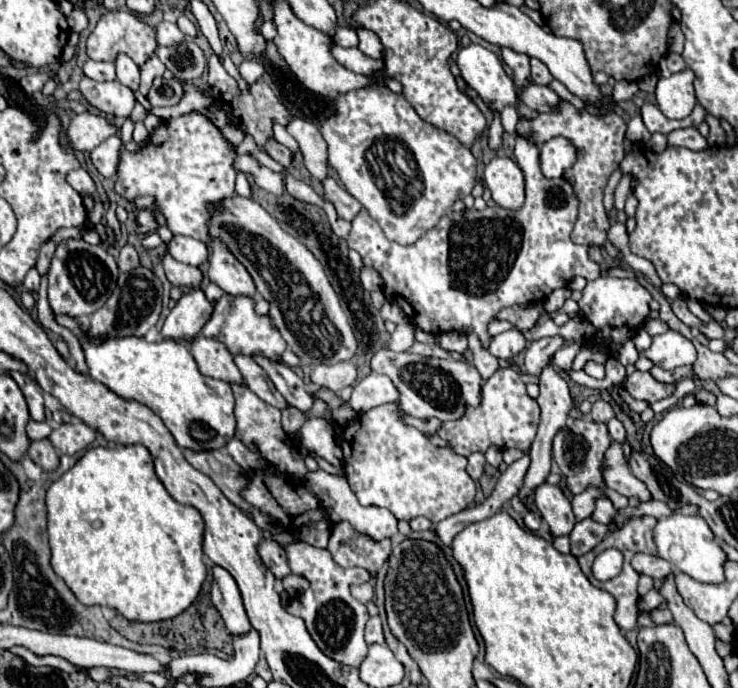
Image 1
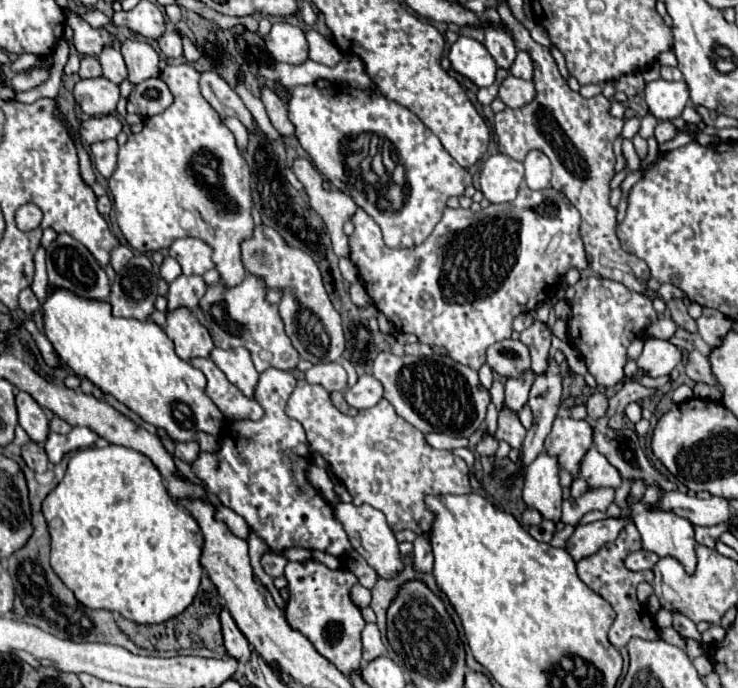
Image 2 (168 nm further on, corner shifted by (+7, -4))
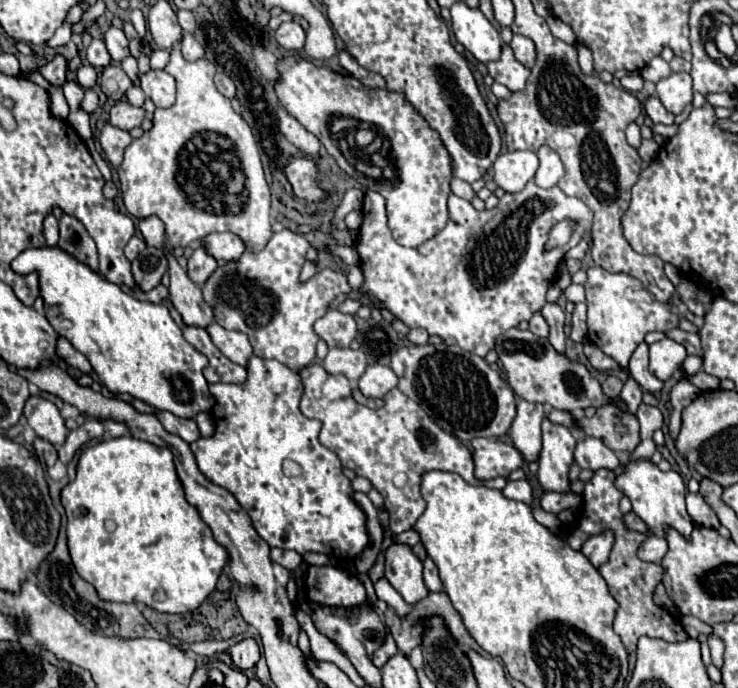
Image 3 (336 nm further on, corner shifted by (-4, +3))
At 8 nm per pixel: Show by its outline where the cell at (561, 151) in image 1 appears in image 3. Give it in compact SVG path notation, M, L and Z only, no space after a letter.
M542 146L538 150L538 158L540 158L540 168L536 172L534 182L540 188L552 188L552 186L556 186L558 180L564 176L564 166L562 166L560 156L552 148Z

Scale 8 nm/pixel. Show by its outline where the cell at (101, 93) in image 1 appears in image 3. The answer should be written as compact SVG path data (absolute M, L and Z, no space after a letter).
M108 64L104 70L102 70L102 76L100 76L100 86L102 86L102 92L112 98L112 100L120 100L124 96L124 92L132 86L132 80L126 76L126 72L120 68L120 64Z

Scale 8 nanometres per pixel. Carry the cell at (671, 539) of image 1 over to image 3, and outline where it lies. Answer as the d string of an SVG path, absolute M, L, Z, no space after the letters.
M632 460L632 462L622 464L622 472L616 476L614 484L618 490L622 490L630 498L632 512L636 516L640 516L656 536L664 536L666 526L676 528L682 536L690 536L694 522L686 512L686 504L684 504L686 486L678 472L674 472L674 470L662 472L650 460Z

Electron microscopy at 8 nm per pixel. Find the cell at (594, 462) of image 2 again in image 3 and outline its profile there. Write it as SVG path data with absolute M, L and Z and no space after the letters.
M582 438L576 444L574 450L574 460L580 468L586 468L586 458L588 458L588 468L590 470L600 470L600 468L608 468L608 470L618 470L620 468L620 460L616 458L616 454L608 448L600 439Z

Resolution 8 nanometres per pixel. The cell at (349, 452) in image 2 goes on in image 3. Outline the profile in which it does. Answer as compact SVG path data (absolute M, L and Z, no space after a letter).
M310 364L300 370L304 396L300 410L306 418L318 418L322 422L320 442L336 452L344 468L352 468L358 476L364 476L384 496L388 508L388 528L394 534L406 532L422 516L426 502L420 496L420 478L428 470L444 470L460 474L468 484L484 484L488 488L502 490L510 480L494 478L480 482L474 478L474 462L470 450L452 434L446 434L430 416L398 388L384 396L384 406L378 410L366 408L352 398L352 386L346 376L328 374L322 364Z

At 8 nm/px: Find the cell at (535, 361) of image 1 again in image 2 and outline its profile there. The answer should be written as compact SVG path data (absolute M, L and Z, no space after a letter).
M529 369L529 375L521 375L521 379L507 379L505 383L505 403L509 409L519 411L529 397L529 389L533 385L535 373Z

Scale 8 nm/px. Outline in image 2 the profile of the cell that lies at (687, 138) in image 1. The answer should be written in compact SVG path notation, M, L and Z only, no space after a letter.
M661 121L661 123L655 127L655 139L657 139L659 143L671 141L671 139L675 139L675 137L677 137L677 129L675 129L673 123Z

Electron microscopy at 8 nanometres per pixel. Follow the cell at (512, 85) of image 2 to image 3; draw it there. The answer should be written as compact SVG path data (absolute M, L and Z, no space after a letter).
M502 44L502 54L500 54L500 60L494 60L492 64L486 64L488 66L488 74L504 84L508 90L512 92L520 92L524 90L526 86L526 80L530 76L530 70L526 66L522 66L516 58L514 58L514 52L510 48L510 44Z

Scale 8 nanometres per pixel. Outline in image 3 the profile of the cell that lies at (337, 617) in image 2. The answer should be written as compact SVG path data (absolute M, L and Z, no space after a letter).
M310 566L306 576L308 600L322 606L352 608L366 602L364 584L342 568Z

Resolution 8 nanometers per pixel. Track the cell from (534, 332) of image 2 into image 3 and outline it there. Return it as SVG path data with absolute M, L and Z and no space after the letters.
M536 312L532 318L530 318L530 330L536 334L536 336L542 336L546 338L548 336L548 324L544 320L544 316L540 312Z

